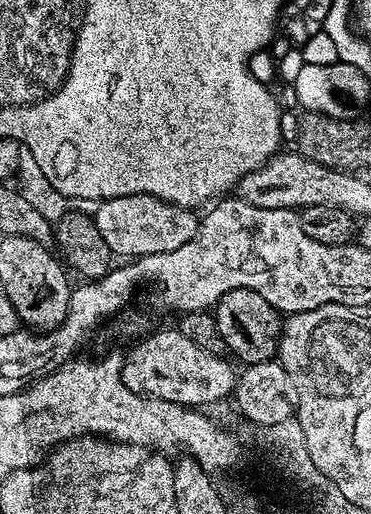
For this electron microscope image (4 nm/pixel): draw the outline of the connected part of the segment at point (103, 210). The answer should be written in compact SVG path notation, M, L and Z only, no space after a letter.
M121 196L115 200L103 200L93 209L95 224L100 230L100 238L110 247L115 257L137 258L164 254L187 244L198 233L200 220L193 211L166 204L154 196Z

